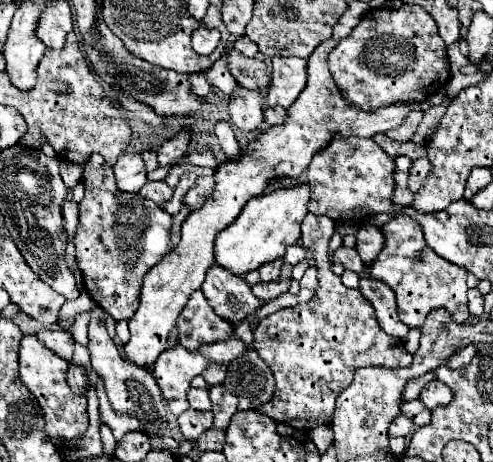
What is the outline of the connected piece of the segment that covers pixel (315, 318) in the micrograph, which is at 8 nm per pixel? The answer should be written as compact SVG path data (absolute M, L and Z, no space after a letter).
M307 213L301 225L301 241L319 269L319 289L309 303L279 309L261 319L253 329L253 349L275 377L273 399L261 405L259 411L273 421L287 423L299 431L331 425L335 399L353 381L357 367L407 367L413 361L413 355L403 349L401 339L383 333L371 303L359 293L359 289L345 287L341 279L333 275L327 253L333 231L335 223L329 217Z

